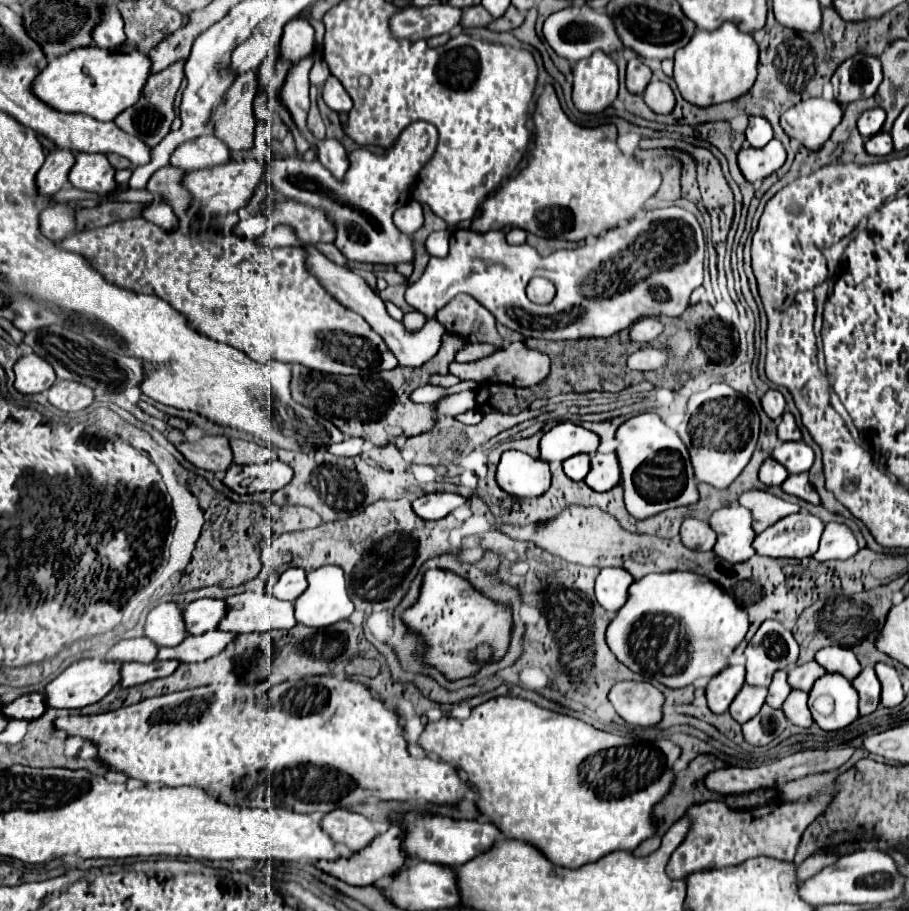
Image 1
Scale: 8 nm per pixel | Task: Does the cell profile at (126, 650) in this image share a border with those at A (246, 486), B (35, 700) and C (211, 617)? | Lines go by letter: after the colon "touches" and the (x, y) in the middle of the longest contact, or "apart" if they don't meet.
A: apart
B: apart
C: apart

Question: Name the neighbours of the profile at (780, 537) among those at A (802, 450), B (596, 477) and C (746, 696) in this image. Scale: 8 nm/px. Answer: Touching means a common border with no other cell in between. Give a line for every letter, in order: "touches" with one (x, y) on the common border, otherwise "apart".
A: apart
B: apart
C: apart

